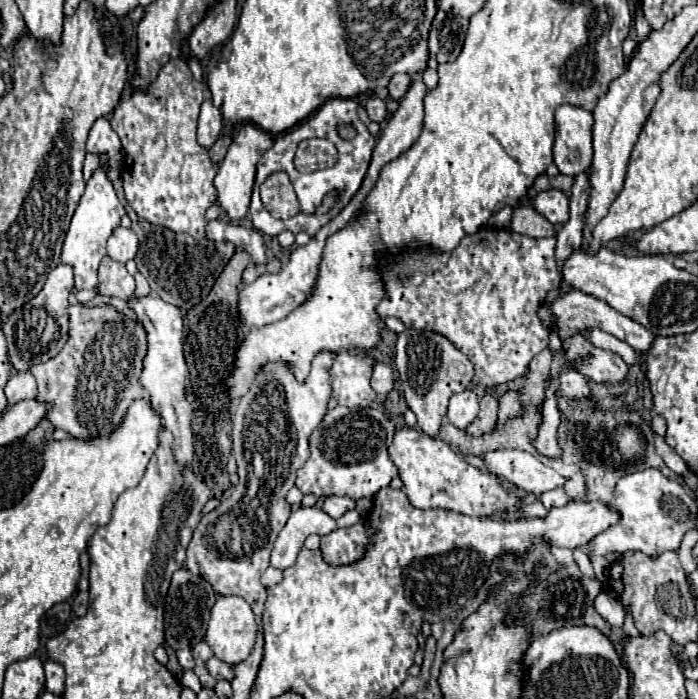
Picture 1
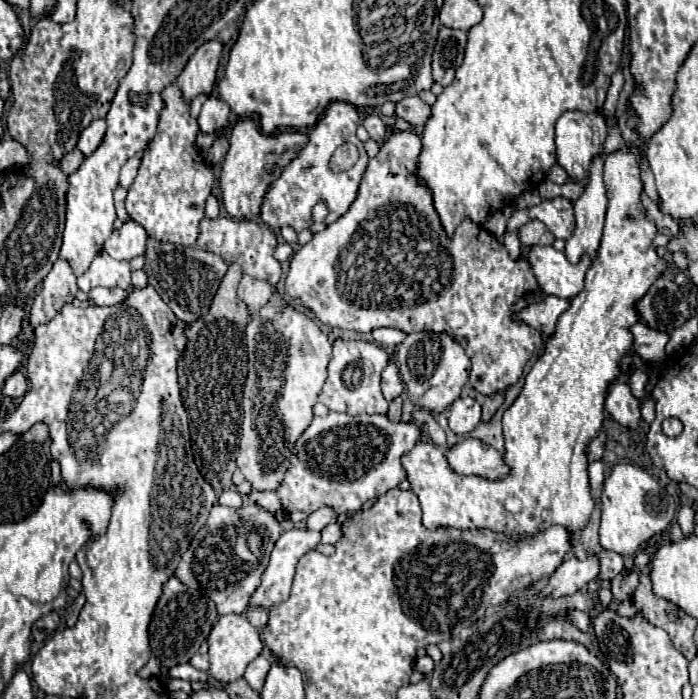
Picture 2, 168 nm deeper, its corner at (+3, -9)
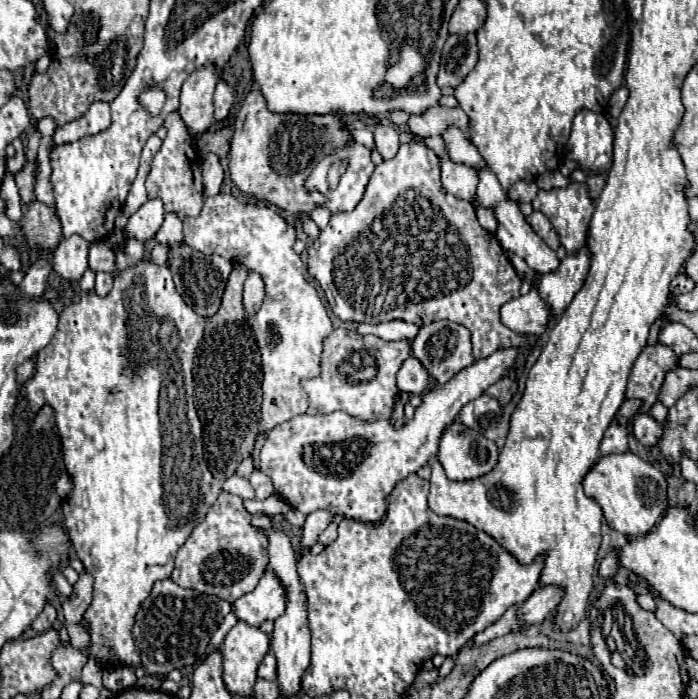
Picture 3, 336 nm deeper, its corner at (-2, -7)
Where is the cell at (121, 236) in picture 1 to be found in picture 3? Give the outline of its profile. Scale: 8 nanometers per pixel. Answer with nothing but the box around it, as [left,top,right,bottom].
[124,198,164,242]

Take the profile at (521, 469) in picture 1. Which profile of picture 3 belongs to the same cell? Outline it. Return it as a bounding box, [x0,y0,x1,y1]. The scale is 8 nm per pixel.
[436,422,498,480]

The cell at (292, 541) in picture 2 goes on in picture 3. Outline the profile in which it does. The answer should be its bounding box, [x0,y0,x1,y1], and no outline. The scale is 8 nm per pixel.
[234,570,284,626]

